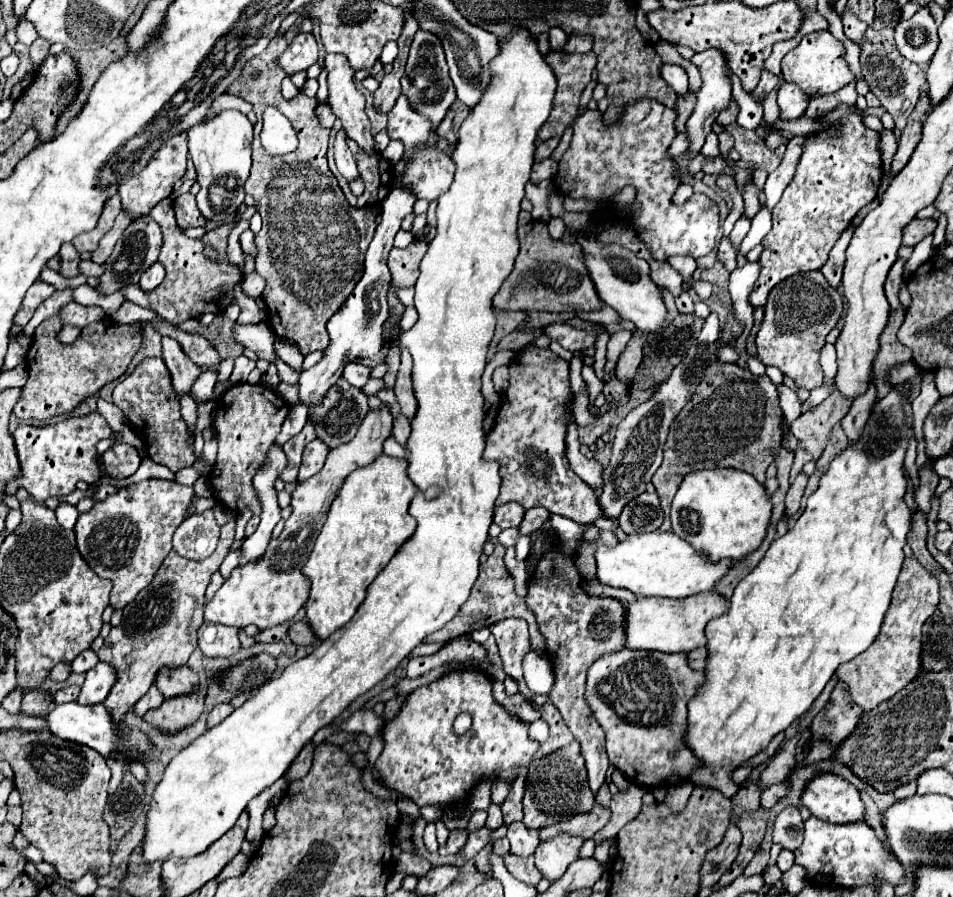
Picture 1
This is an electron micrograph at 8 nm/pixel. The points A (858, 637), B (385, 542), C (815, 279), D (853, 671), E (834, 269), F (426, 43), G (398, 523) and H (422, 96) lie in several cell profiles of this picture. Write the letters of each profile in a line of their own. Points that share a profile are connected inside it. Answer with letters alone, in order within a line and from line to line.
A
B G
C
D
E
F H

